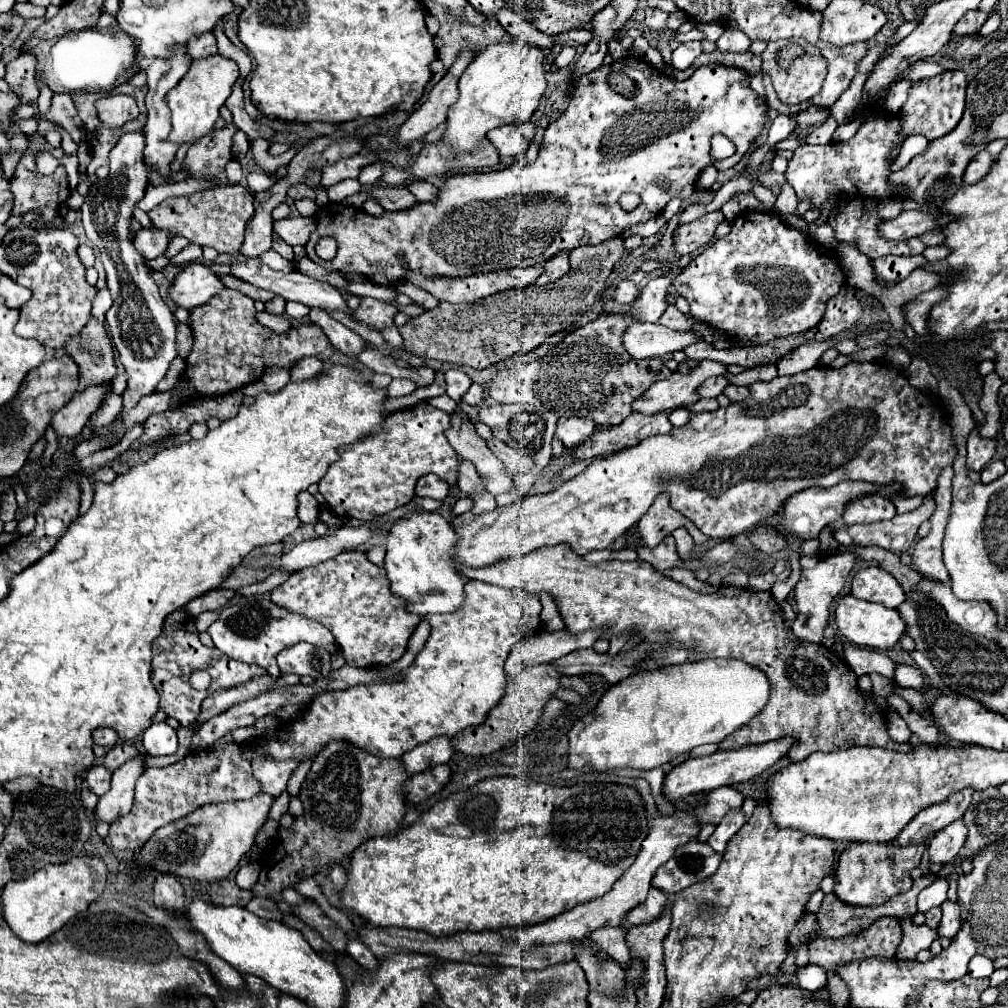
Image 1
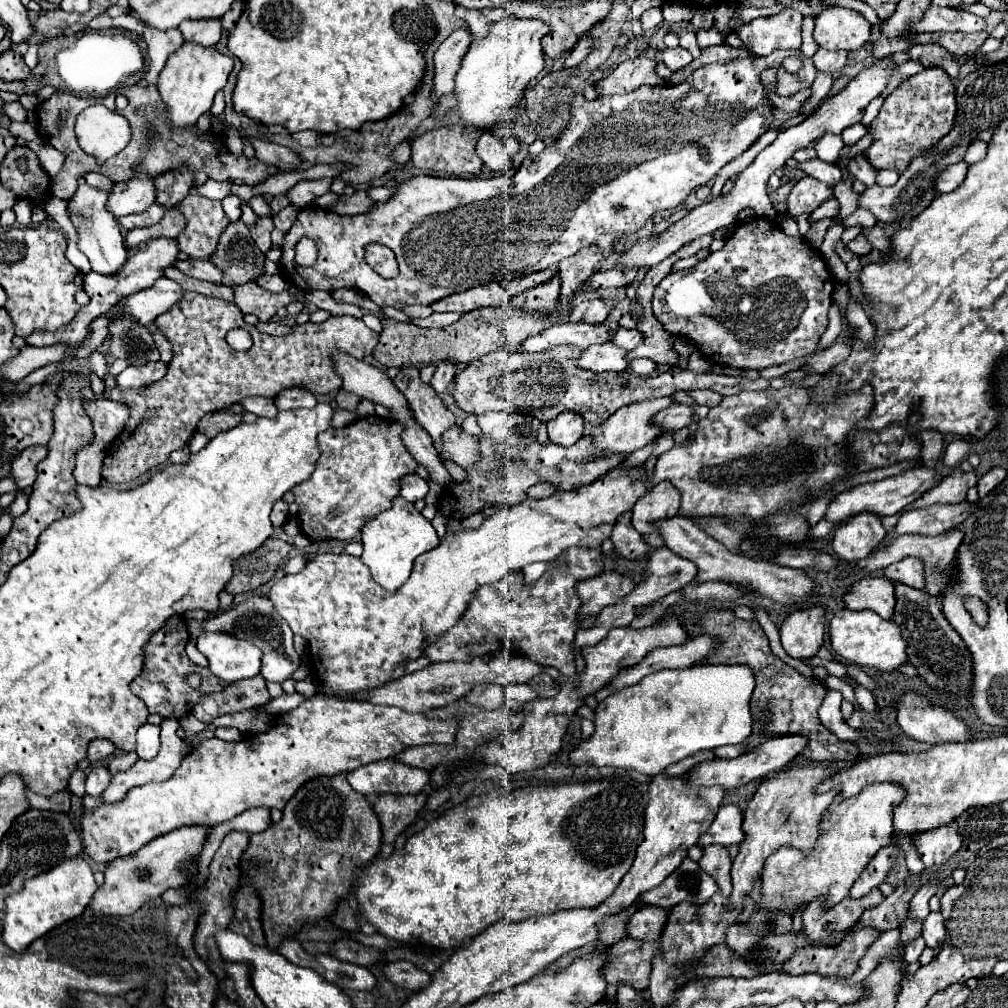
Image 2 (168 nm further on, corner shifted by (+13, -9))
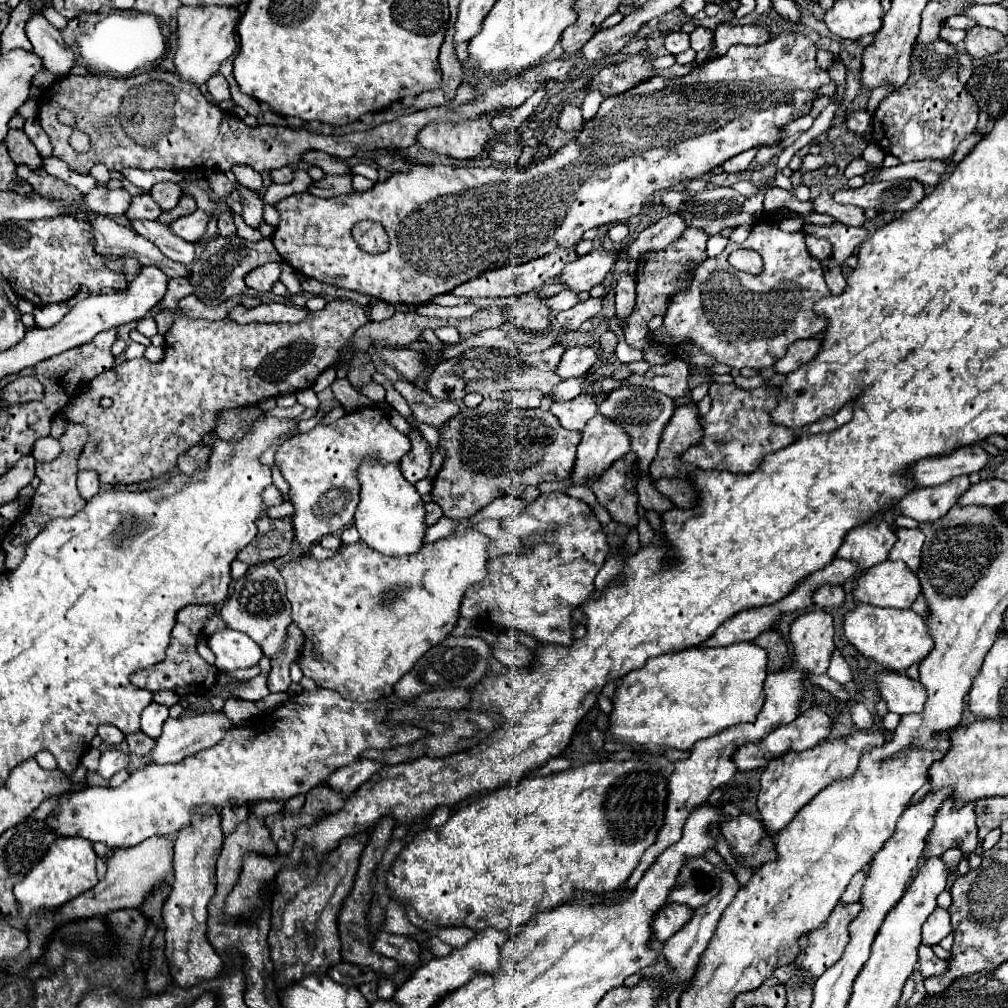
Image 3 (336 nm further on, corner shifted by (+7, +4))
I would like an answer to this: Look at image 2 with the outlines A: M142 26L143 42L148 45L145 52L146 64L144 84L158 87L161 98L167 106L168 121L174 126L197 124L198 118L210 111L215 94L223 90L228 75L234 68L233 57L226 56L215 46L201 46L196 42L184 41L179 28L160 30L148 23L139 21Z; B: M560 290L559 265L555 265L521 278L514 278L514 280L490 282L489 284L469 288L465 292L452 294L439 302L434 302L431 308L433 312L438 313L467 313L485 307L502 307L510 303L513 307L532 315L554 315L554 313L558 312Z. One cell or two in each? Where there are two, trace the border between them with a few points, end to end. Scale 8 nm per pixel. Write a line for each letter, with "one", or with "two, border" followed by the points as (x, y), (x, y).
A: two, border (183, 40), (165, 61), (159, 71), (155, 85)
B: two, border (558, 275), (534, 288), (525, 289), (516, 294), (510, 302)

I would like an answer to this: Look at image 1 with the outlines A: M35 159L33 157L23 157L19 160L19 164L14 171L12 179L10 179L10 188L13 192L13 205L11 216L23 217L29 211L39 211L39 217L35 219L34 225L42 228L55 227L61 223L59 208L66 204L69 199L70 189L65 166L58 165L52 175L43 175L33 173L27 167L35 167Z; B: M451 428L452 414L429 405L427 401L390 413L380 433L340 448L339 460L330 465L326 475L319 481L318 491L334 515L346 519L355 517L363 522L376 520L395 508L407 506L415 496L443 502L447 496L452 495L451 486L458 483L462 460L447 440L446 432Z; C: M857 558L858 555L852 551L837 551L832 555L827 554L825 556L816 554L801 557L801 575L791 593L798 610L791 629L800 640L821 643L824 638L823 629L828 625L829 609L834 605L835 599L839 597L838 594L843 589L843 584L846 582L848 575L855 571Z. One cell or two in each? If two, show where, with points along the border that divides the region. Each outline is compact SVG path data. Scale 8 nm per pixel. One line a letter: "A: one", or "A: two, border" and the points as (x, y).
A: one
B: two, border (450, 487), (437, 474), (427, 473), (416, 482), (414, 487), (416, 495)
C: one

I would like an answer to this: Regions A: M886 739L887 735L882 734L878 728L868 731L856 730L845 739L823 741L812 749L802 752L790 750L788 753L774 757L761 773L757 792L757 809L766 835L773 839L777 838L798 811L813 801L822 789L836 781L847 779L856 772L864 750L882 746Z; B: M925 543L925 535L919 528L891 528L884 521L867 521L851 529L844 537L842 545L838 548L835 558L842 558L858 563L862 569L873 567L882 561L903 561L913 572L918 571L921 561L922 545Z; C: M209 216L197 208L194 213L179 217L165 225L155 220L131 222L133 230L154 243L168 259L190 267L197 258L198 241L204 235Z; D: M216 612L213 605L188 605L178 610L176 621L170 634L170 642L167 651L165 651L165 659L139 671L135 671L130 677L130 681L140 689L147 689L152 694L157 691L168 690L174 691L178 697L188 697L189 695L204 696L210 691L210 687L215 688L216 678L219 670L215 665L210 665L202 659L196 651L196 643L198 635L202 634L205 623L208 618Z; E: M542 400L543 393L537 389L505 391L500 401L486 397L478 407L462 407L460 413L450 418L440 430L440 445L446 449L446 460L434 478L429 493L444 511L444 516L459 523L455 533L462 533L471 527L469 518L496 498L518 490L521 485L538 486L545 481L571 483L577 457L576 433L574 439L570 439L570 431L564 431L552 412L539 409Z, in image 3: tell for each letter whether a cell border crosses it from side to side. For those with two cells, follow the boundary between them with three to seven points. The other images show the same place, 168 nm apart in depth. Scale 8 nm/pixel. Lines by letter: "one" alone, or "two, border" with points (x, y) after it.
A: one
B: two, border (895, 529), (896, 539), (891, 546), (887, 559)
C: two, border (169, 225), (168, 228), (176, 235), (197, 245)
D: one
E: two, border (501, 400), (513, 403), (521, 408), (538, 409)

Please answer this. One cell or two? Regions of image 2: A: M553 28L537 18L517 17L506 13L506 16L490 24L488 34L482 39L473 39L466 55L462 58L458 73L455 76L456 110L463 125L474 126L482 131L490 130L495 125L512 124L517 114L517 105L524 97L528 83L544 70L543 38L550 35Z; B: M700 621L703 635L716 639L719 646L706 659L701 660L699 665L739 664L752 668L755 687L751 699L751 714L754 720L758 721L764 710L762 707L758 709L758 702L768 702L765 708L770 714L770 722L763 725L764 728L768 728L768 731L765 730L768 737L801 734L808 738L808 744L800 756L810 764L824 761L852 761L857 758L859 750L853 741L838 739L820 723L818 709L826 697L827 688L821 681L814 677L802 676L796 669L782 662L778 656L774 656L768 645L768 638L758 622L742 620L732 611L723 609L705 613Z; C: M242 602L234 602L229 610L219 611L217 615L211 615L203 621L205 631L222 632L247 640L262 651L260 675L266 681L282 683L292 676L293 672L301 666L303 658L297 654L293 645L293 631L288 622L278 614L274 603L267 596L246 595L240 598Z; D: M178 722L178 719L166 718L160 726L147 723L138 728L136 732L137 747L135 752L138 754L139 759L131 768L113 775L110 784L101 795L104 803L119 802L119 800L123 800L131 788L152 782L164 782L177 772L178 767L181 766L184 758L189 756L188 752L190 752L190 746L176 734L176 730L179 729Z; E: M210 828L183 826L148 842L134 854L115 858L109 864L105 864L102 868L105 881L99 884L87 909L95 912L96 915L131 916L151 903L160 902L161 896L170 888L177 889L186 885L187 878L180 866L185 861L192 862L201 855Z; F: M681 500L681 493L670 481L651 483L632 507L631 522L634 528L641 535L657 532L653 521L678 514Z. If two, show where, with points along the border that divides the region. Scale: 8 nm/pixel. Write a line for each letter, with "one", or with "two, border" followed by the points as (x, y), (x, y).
A: one
B: one
C: one
D: two, border (160, 726), (160, 745), (156, 755), (148, 759), (139, 759)
E: one
F: one

